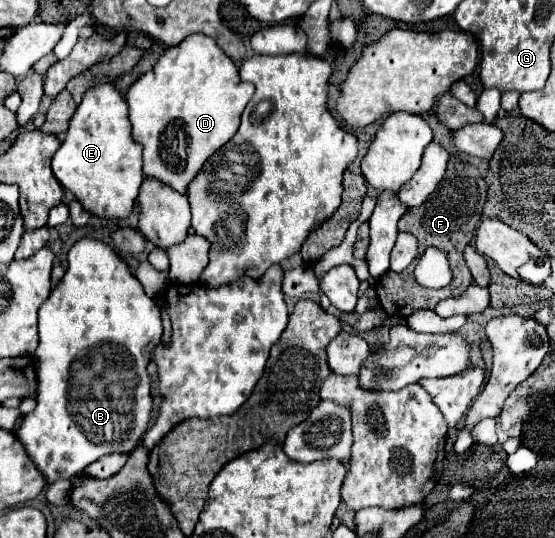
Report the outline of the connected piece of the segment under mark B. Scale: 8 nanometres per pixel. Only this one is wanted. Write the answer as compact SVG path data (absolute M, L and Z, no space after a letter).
M81 239L67 255L67 271L59 287L39 309L39 347L33 355L37 373L37 407L23 417L17 437L47 483L71 479L89 463L111 453L131 453L149 427L153 415L151 377L147 365L153 347L161 343L163 323L159 307L145 295L127 263L103 241Z

